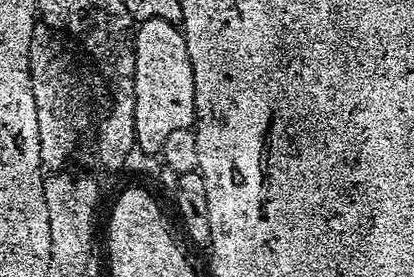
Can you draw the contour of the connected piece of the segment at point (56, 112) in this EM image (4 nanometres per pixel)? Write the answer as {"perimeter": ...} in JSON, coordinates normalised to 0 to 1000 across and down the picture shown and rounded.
{"perimeter":[[[85,83],[72,170],[72,292],[77,354],[87,354],[87,455],[97,455],[97,570],[111,614],[157,610],[150,603],[159,574],[186,542],[217,448],[217,404],[198,365],[198,318],[179,278],[179,231],[138,141],[147,144],[128,101]]]}

